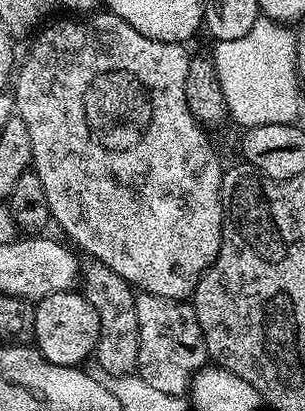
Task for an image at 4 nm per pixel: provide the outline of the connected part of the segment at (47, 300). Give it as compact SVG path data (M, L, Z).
M66 290L53 296L45 296L34 303L35 307L35 342L38 353L53 364L82 367L86 358L94 355L99 343L99 321L97 312L82 293Z

